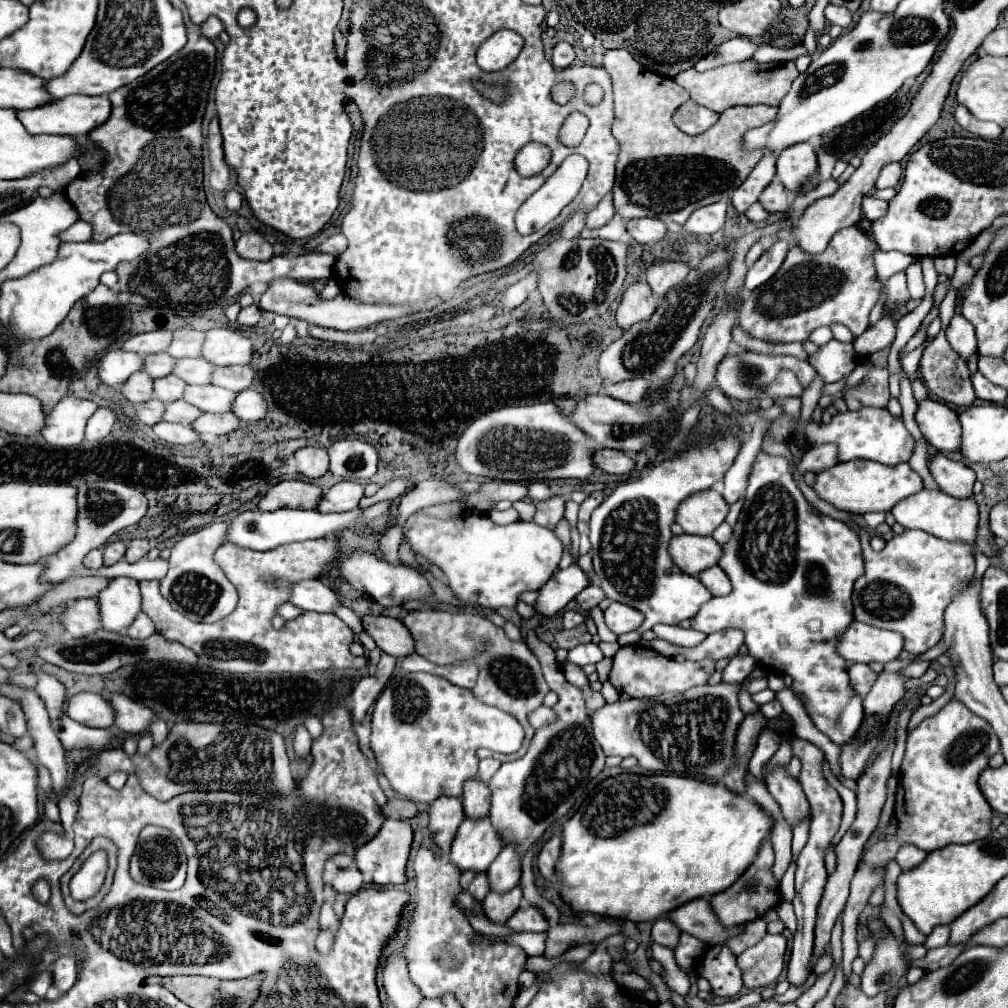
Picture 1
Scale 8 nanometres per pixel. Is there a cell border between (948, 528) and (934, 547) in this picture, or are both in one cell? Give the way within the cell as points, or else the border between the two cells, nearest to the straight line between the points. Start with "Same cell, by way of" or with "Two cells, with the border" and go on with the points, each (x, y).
Two cells, with the border (904, 529), (924, 530), (943, 540), (965, 541), (967, 544), (970, 544), (975, 553), (976, 562), (976, 570), (971, 582)

